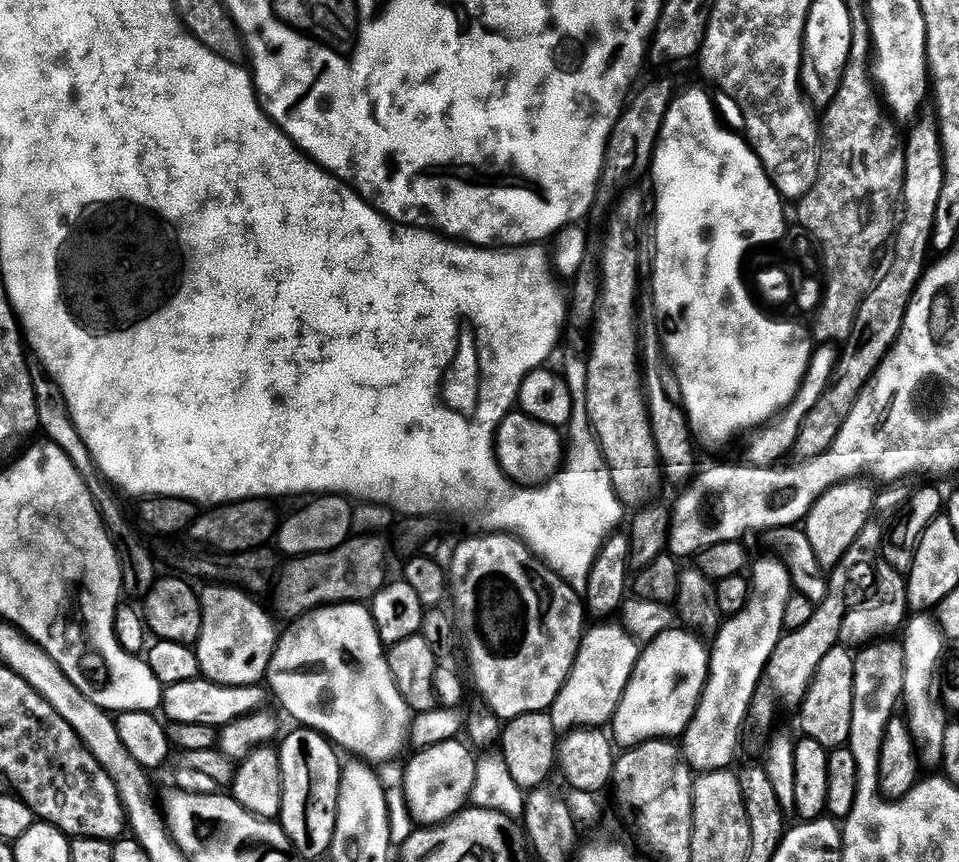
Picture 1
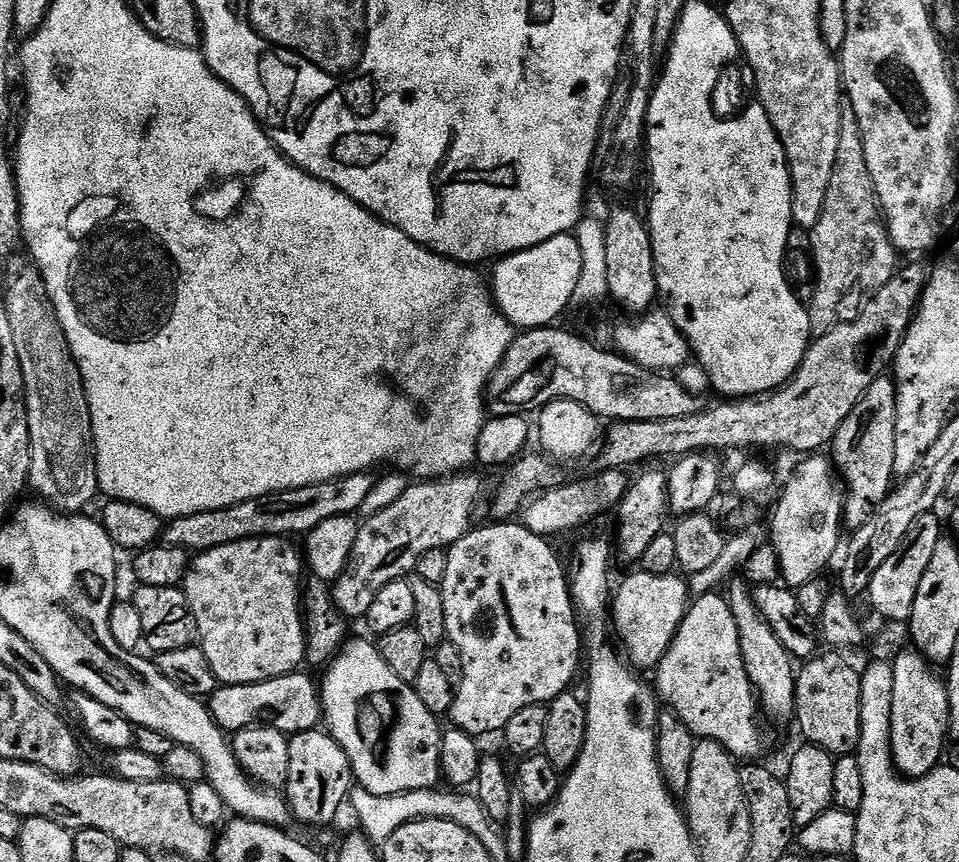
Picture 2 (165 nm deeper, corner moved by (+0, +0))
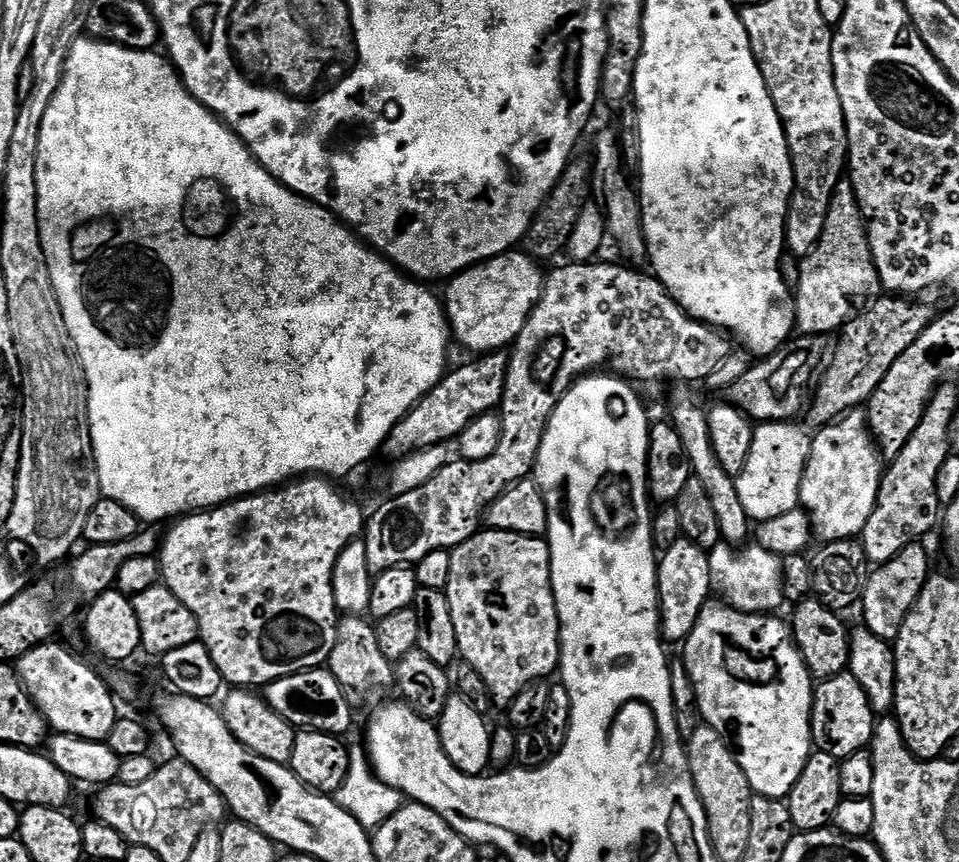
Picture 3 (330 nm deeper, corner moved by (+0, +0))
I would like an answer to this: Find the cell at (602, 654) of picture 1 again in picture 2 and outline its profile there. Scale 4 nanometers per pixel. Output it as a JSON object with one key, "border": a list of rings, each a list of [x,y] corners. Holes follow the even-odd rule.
{"border":[[[632,571],[621,584],[619,581],[615,589],[610,602],[610,620],[628,663],[637,670],[652,670],[662,662],[670,642],[674,642],[680,624],[686,618],[690,603],[688,581],[683,575],[670,572],[650,574]]]}

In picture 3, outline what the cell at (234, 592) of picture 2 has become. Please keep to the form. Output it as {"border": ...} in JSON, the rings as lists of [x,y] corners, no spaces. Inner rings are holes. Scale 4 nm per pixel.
{"border":[[[309,476],[289,482],[275,490],[265,490],[250,496],[242,496],[238,500],[230,500],[216,508],[196,510],[185,514],[171,525],[169,532],[163,533],[160,542],[158,559],[160,561],[160,579],[164,587],[169,588],[194,614],[200,631],[198,640],[209,651],[210,658],[221,674],[223,683],[235,686],[240,690],[252,690],[274,682],[278,678],[286,678],[295,672],[309,672],[312,668],[324,668],[330,658],[330,650],[334,650],[336,625],[338,623],[338,609],[334,602],[334,562],[338,562],[338,554],[352,540],[361,539],[366,527],[366,512],[363,512],[346,493],[340,488],[335,488],[333,481],[328,478]]]}

